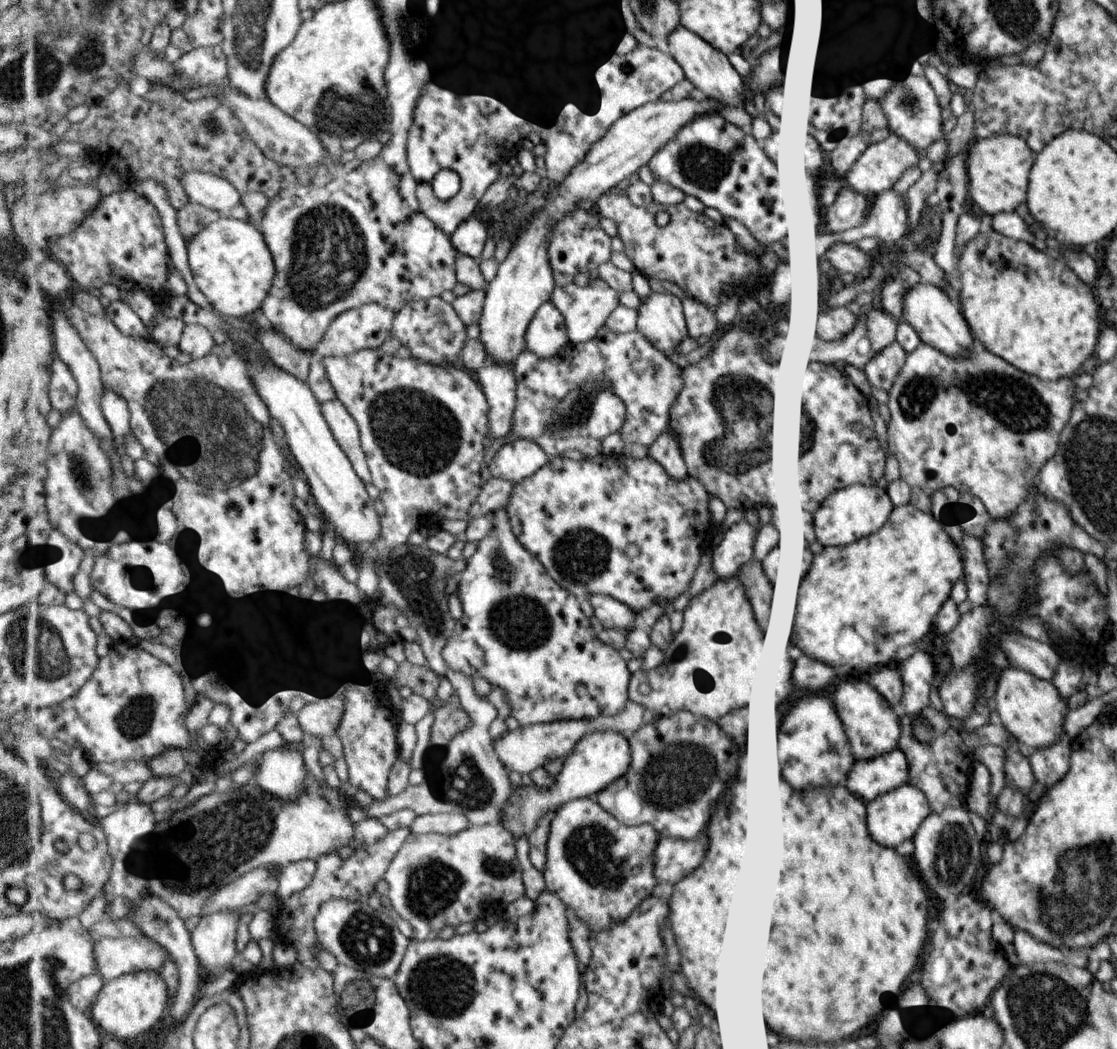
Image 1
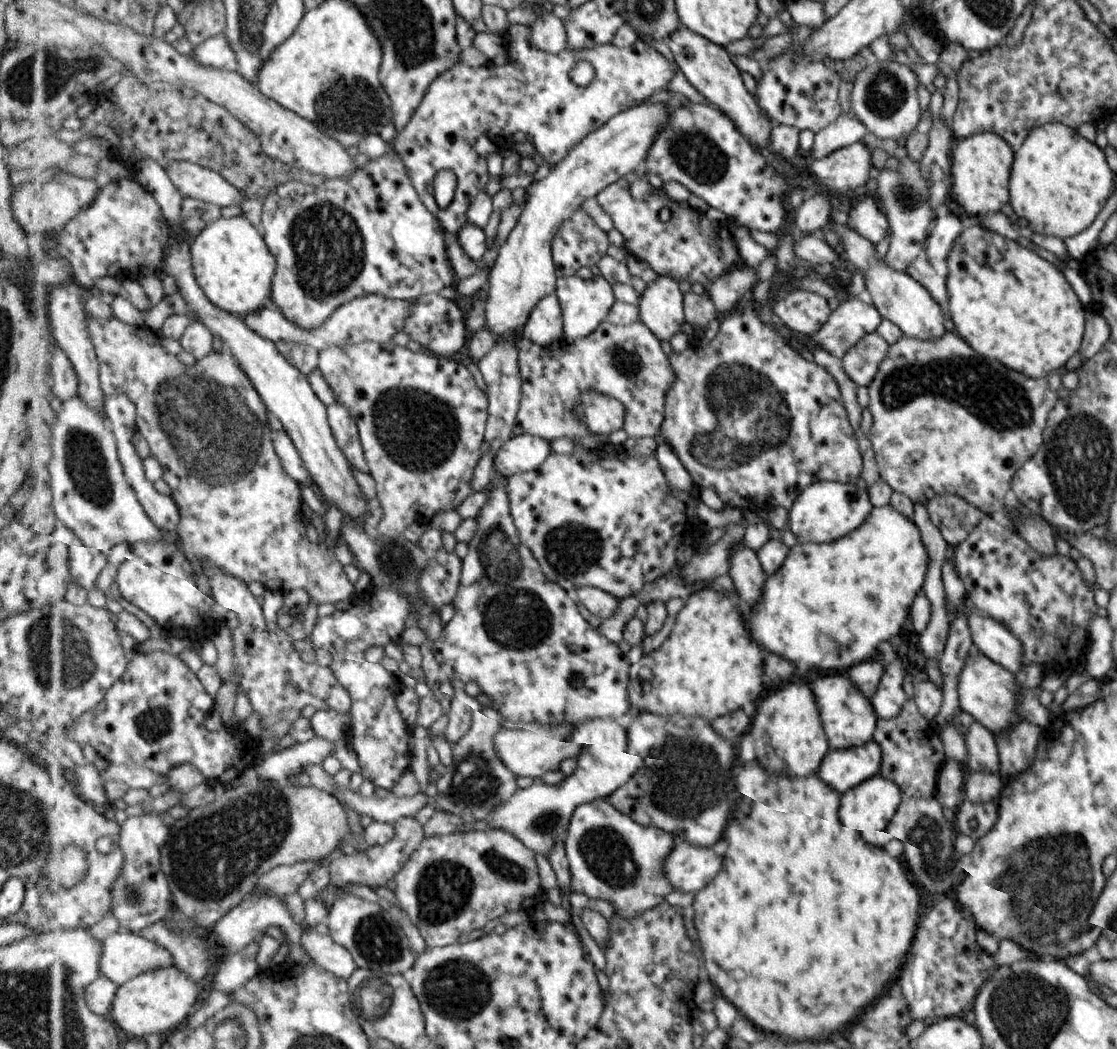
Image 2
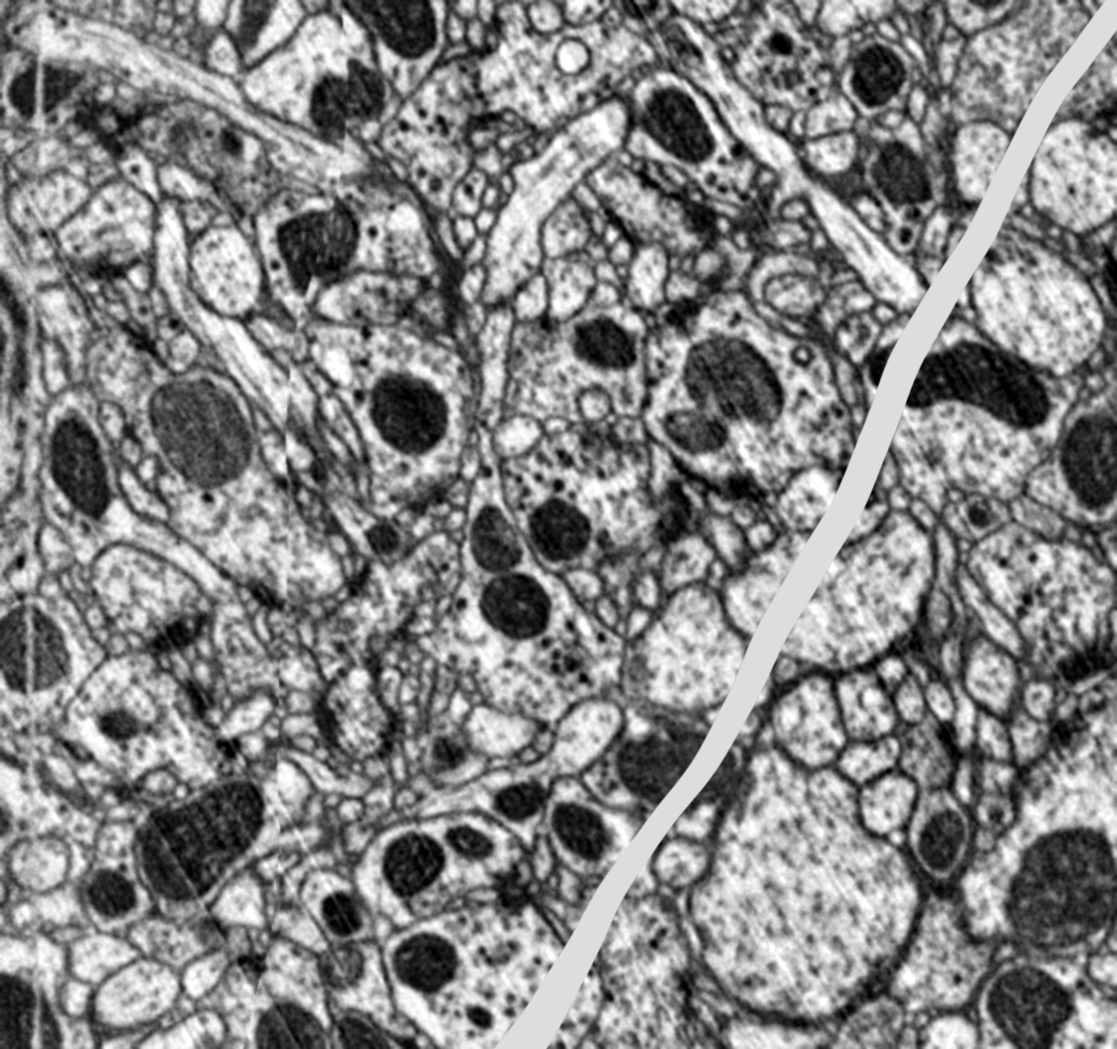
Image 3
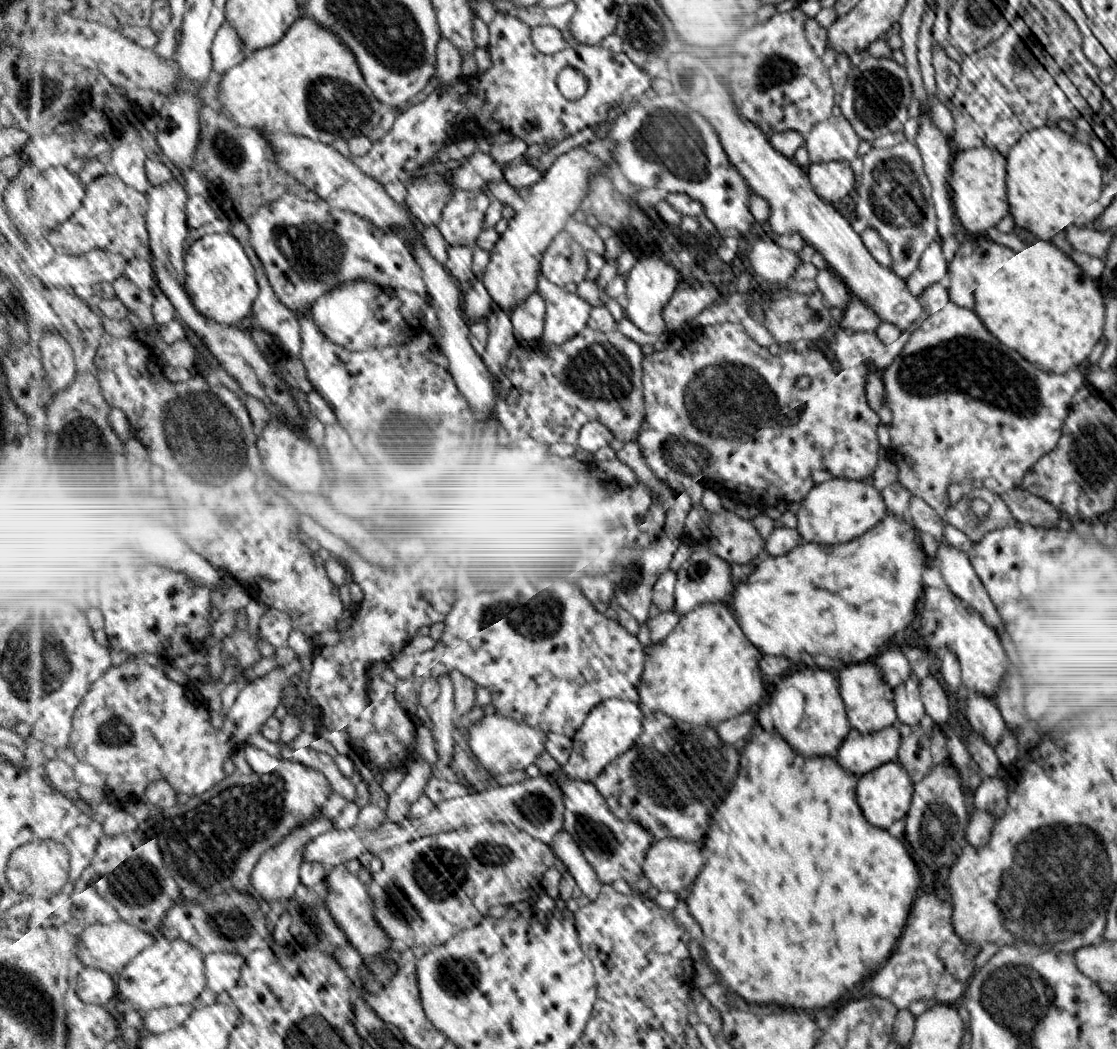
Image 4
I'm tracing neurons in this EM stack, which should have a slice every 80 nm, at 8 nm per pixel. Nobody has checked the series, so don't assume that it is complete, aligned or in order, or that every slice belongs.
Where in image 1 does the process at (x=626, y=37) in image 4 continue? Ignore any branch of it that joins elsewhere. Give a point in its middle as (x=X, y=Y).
(x=659, y=14)

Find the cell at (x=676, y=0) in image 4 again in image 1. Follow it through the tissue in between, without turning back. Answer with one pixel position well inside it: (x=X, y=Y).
(x=726, y=17)

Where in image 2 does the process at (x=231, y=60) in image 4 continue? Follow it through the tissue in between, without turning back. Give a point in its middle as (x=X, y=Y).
(x=217, y=52)

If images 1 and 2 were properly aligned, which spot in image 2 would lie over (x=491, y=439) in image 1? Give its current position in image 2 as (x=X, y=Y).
(x=494, y=437)

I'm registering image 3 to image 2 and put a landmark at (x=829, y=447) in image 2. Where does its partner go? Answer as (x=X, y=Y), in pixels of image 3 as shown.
(x=824, y=432)

